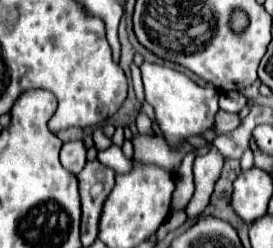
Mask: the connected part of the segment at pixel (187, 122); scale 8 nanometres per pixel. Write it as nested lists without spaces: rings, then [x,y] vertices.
[[[144,61],[140,71],[144,81],[146,101],[154,107],[160,131],[164,133],[164,139],[172,147],[180,147],[182,143],[186,143],[188,137],[198,137],[214,129],[216,123],[214,115],[218,111],[218,91],[214,87],[200,87],[192,79],[188,79],[182,71],[176,71],[172,67],[162,67],[156,63]]]

